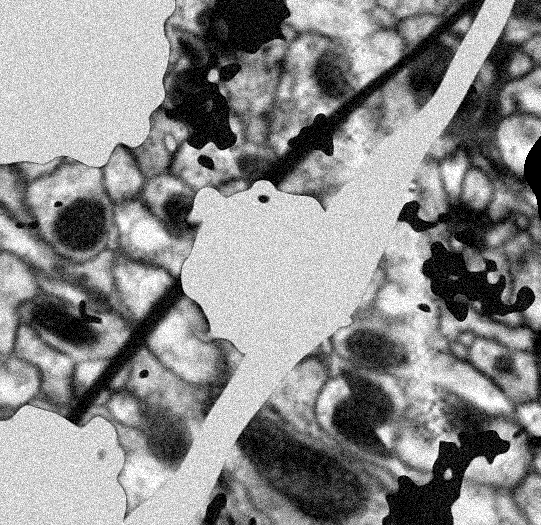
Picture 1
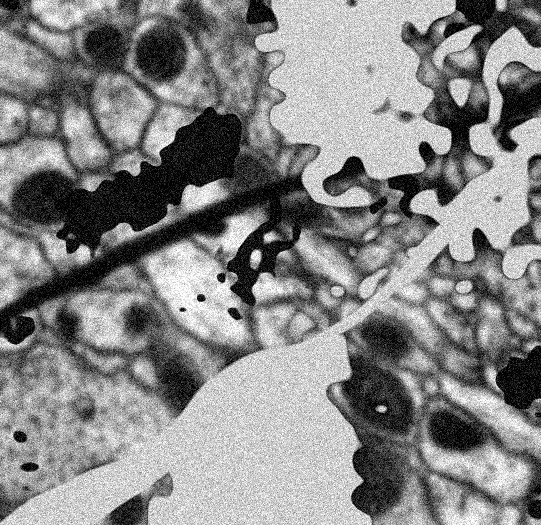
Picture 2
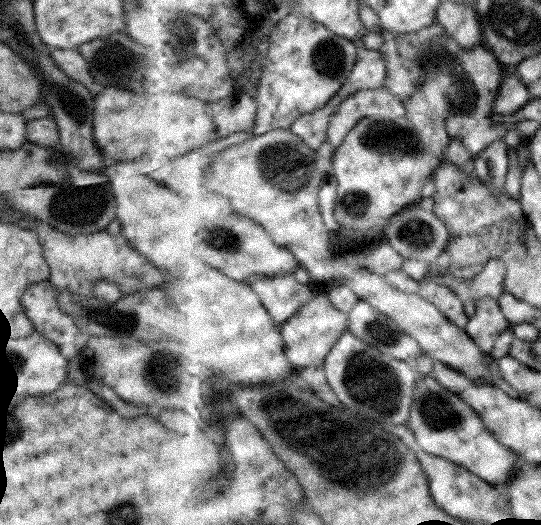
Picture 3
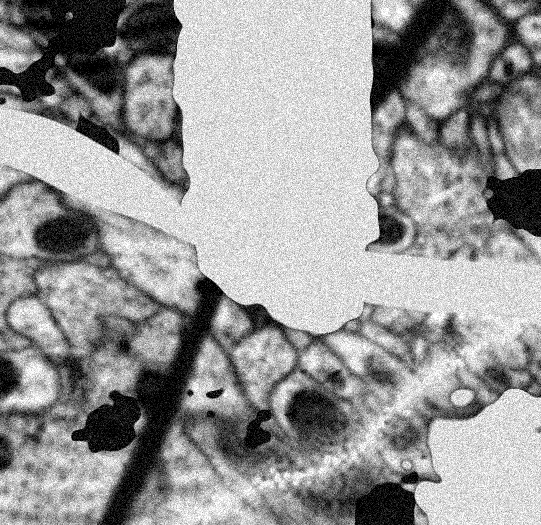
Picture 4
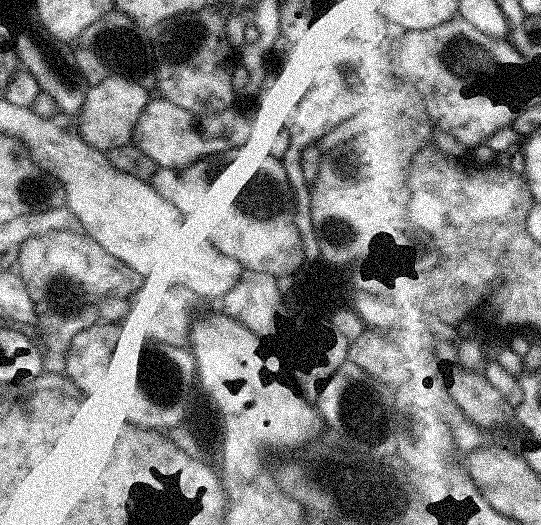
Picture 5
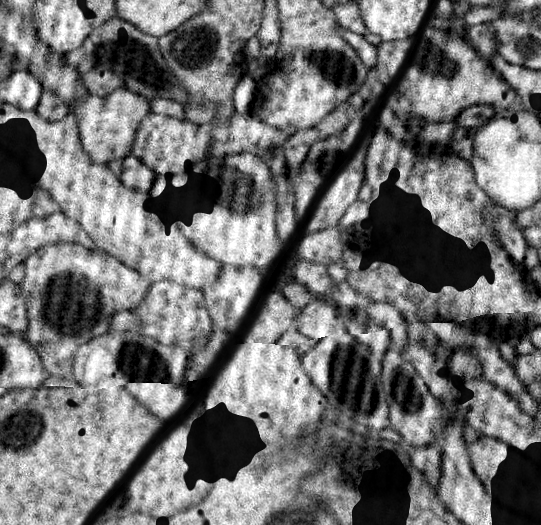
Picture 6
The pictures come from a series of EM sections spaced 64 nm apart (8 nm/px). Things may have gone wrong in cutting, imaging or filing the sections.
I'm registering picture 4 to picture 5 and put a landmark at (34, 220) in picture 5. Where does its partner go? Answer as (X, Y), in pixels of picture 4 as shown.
(55, 259)

